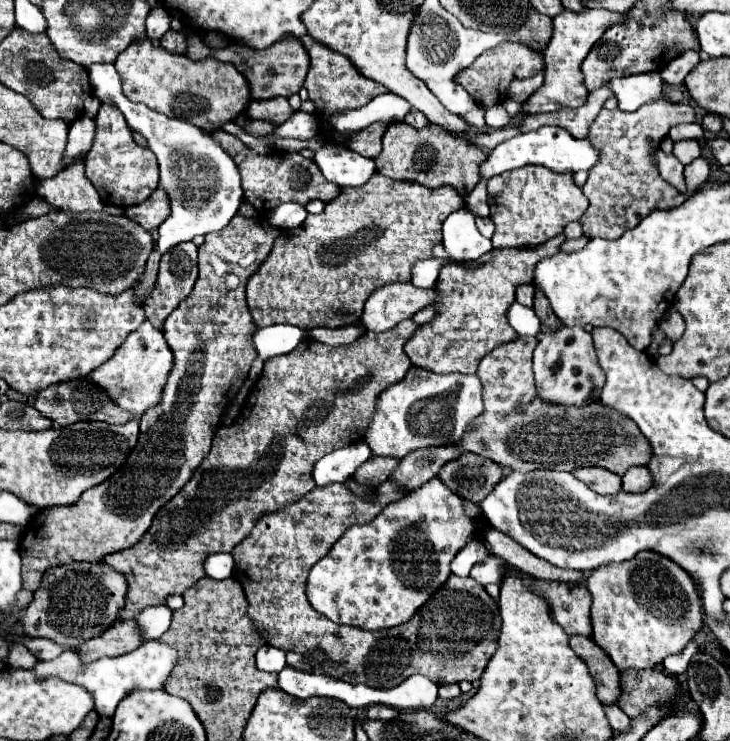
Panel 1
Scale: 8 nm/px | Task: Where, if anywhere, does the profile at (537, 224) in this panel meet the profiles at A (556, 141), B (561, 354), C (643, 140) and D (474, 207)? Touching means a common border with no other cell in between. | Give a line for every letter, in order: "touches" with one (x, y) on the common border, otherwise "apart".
A: touches (532, 164)
B: apart
C: touches (588, 203)
D: touches (487, 198)

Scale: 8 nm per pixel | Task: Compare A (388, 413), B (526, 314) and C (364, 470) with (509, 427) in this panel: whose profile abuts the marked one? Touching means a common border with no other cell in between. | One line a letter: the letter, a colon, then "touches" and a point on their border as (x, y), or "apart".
A: touches (465, 433)
B: touches (527, 335)
C: touches (393, 469)

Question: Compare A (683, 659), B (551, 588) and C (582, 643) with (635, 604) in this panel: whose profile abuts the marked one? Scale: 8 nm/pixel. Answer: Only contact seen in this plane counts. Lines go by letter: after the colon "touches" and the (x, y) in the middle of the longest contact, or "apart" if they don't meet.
A: touches (679, 653)
B: touches (590, 607)
C: touches (606, 653)

